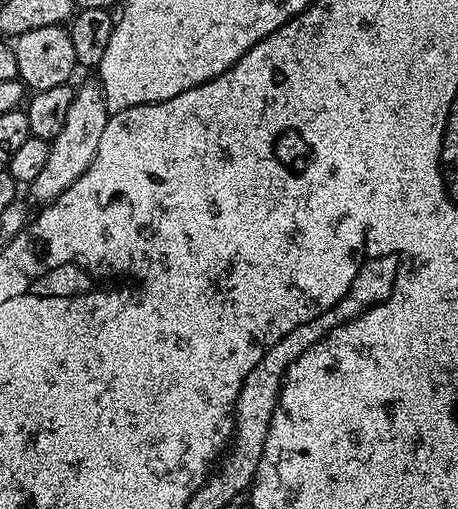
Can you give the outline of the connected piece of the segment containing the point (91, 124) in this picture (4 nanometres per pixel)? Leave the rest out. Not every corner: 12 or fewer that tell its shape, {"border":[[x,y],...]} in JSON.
{"border":[[99,83],[79,85],[46,167],[37,205],[70,190],[94,162],[110,113]]}

